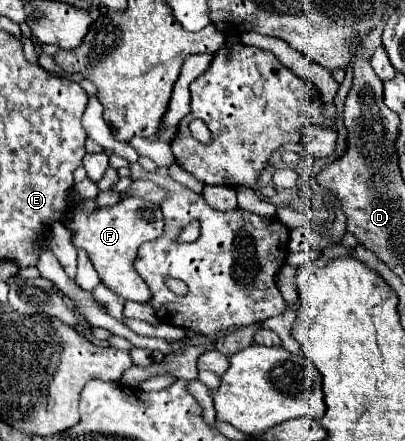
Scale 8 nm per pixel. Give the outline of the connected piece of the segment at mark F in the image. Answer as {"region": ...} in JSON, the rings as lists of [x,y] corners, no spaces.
{"region":[[[122,197],[116,205],[98,209],[94,213],[84,213],[80,209],[72,209],[70,217],[66,221],[66,229],[70,231],[70,241],[74,247],[84,249],[88,253],[90,263],[94,265],[100,281],[114,291],[118,297],[126,301],[138,301],[146,303],[150,299],[150,289],[146,283],[138,277],[138,273],[132,267],[132,261],[136,257],[138,247],[144,241],[158,239],[164,231],[162,213],[158,205],[152,205],[148,201],[142,201],[138,197]]]}

